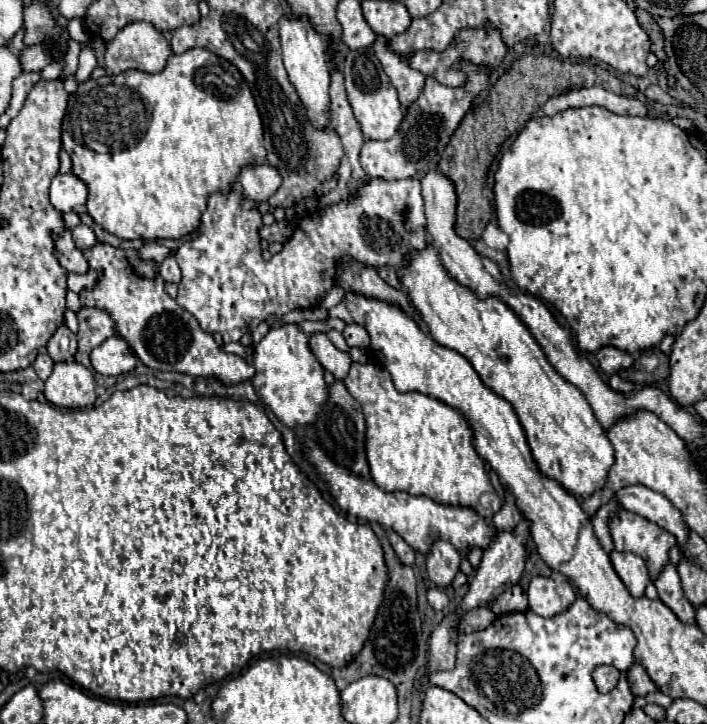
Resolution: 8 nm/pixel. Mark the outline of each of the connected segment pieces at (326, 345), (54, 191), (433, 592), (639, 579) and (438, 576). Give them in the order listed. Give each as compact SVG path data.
M316 332L308 340L310 350L314 352L316 360L334 374L334 378L344 380L346 372L350 370L350 356L346 352L340 352L324 332Z
M58 174L50 186L50 202L60 212L72 212L76 206L84 206L88 198L86 184L70 174Z
M435 587L427 592L427 600L436 611L442 611L449 604L449 598L443 589Z
M610 552L610 562L616 570L616 574L620 576L620 580L624 582L624 586L628 588L628 592L634 598L644 596L644 588L648 586L650 578L646 572L646 564L640 556L630 554L630 552Z
M436 540L430 554L426 556L430 580L440 588L450 586L454 576L460 572L460 560L460 552L450 542Z

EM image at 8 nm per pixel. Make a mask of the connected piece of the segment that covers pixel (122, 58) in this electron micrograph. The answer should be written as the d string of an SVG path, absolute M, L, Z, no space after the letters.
M134 22L134 24L128 24L126 28L122 28L116 34L116 38L106 46L106 70L108 70L108 74L120 74L130 68L136 68L136 70L154 74L154 72L162 72L166 68L170 54L172 54L172 50L170 50L168 40L164 38L164 34L160 30L154 28L154 24Z

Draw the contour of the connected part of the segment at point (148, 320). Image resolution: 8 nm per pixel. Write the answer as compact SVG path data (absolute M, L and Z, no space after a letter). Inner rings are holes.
M96 244L86 250L86 260L90 260L90 268L102 268L104 274L92 290L80 292L82 304L110 312L116 320L118 336L130 344L146 366L192 376L216 376L226 384L254 376L254 366L244 356L222 352L222 346L208 332L202 332L198 322L164 292L164 280L158 276L154 262L140 260L136 250L120 250L108 244Z

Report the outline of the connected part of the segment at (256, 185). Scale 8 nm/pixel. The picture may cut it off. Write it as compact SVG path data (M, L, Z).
M260 164L260 166L246 166L240 172L238 182L242 186L240 192L244 198L252 202L264 202L280 188L282 178L276 168L270 168L268 164Z

